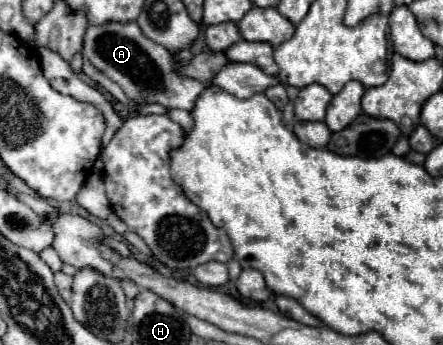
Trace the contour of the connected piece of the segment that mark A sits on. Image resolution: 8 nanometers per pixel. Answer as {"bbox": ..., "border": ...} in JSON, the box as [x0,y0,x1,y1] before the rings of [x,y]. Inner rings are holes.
{"bbox":[82,23,204,111],"border":[[[104,23],[98,27],[90,25],[86,29],[82,53],[100,73],[116,81],[122,91],[138,103],[162,103],[170,109],[192,111],[194,103],[204,91],[200,81],[182,77],[176,71],[170,51],[166,51],[162,45],[156,45],[154,41],[148,41],[142,35],[138,23]]]}

